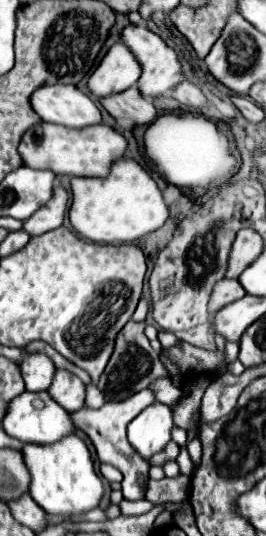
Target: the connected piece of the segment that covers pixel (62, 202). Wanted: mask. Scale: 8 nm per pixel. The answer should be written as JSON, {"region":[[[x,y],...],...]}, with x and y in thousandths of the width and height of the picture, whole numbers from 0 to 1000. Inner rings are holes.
{"region":[[[218,345],[203,353],[203,368],[90,416],[90,427],[113,438],[158,438],[173,431],[195,431],[233,420],[248,390],[256,390],[256,360],[233,345]]]}

